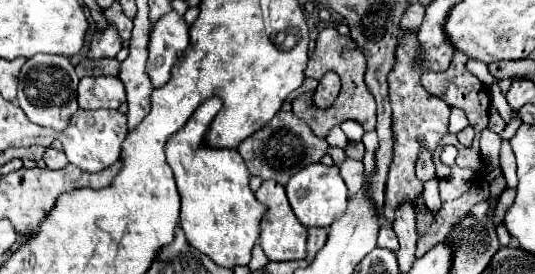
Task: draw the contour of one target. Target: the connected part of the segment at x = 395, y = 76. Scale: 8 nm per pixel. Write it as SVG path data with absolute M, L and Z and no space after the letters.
M413 33L405 35L397 47L397 63L389 73L389 99L393 107L393 137L395 137L395 153L393 153L393 163L389 169L387 189L385 189L385 219L389 223L393 223L395 207L403 199L409 199L411 203L415 203L415 197L423 191L423 183L415 177L415 161L419 157L421 143L433 153L435 143L449 133L447 131L449 105L443 99L427 93L419 83L421 71L413 69L417 49L419 49L417 35Z

